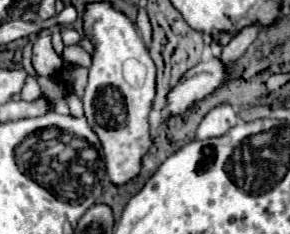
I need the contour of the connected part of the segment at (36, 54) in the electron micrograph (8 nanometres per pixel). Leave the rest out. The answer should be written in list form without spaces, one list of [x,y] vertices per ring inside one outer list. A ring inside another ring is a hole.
[[[39,30],[33,42],[33,68],[41,76],[53,76],[61,68],[61,58],[51,48],[51,30]]]

